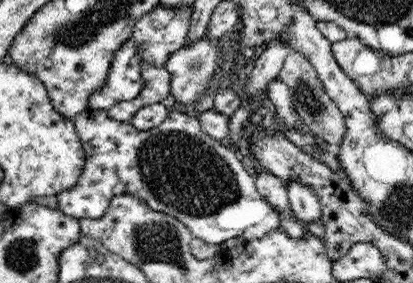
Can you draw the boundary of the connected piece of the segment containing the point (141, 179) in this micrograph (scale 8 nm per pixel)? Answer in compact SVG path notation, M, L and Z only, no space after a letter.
M87 108L83 112L74 115L71 119L74 122L81 145L83 145L83 151L85 151L85 164L83 170L81 170L81 176L79 176L77 184L75 184L73 188L69 188L69 190L65 190L65 192L61 192L61 194L57 195L58 209L65 214L76 219L96 219L105 214L106 207L113 196L131 194L137 195L137 197L145 202L149 208L177 218L177 220L181 221L187 228L189 228L192 236L200 238L209 244L220 245L221 243L224 243L225 240L235 237L242 237L243 240L255 240L255 238L263 238L267 232L273 232L273 230L277 230L277 228L280 229L281 215L279 215L279 211L277 211L273 205L270 205L269 201L256 189L255 177L245 171L241 161L235 157L235 154L223 140L215 140L203 131L201 123L199 123L199 119L194 113L190 112L181 114L181 112L171 112L159 126L150 128L146 131L136 129L131 122L122 123L121 121L111 119L108 111L105 109Z

